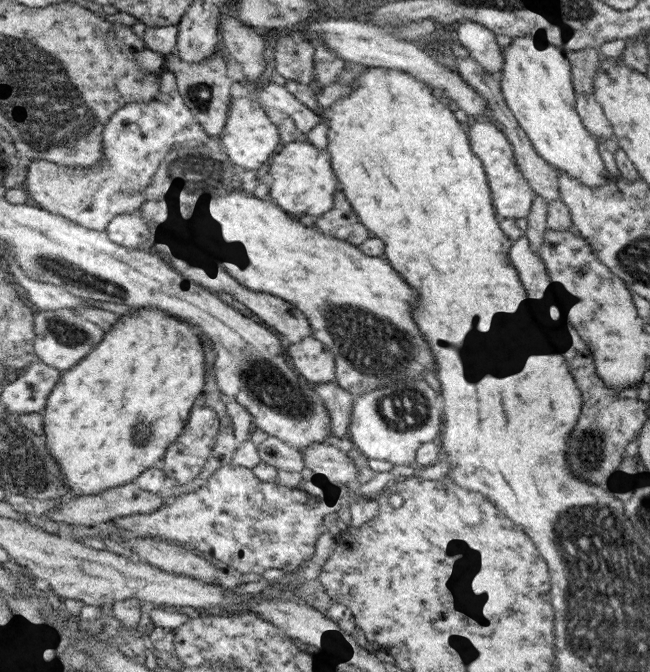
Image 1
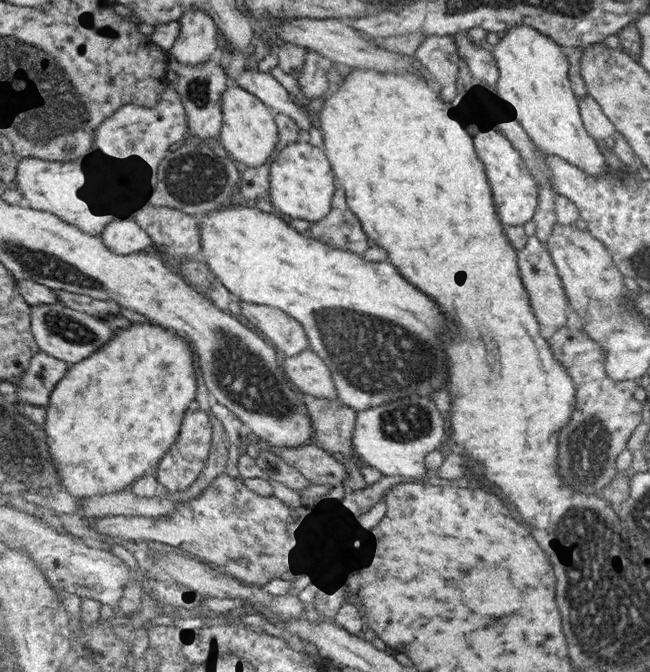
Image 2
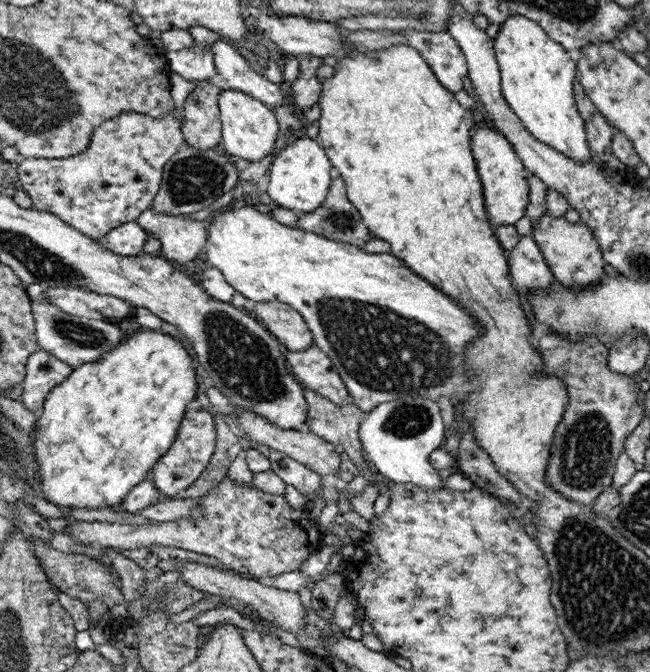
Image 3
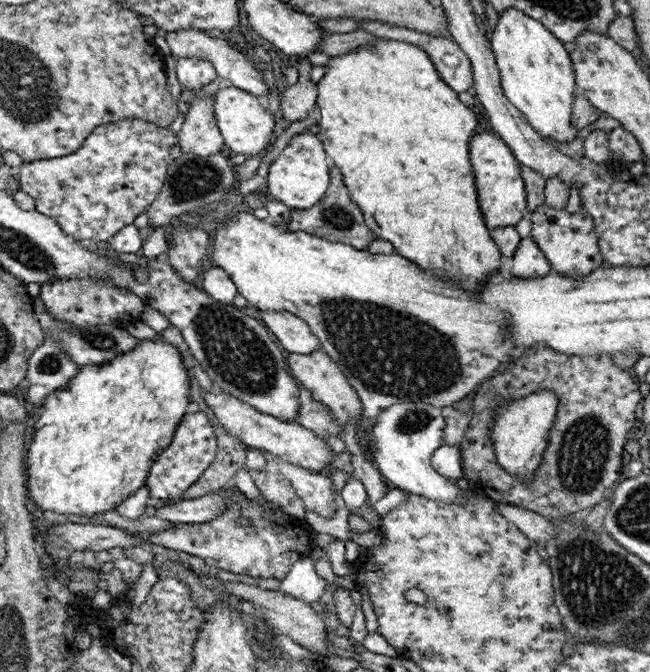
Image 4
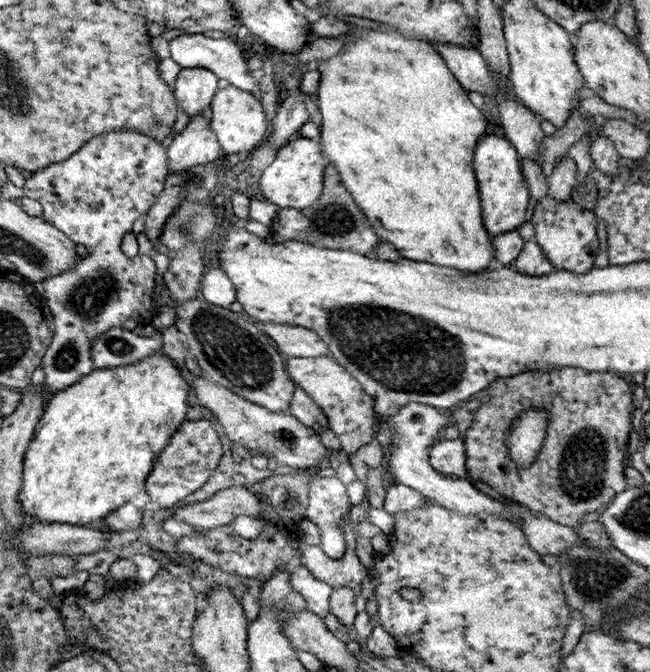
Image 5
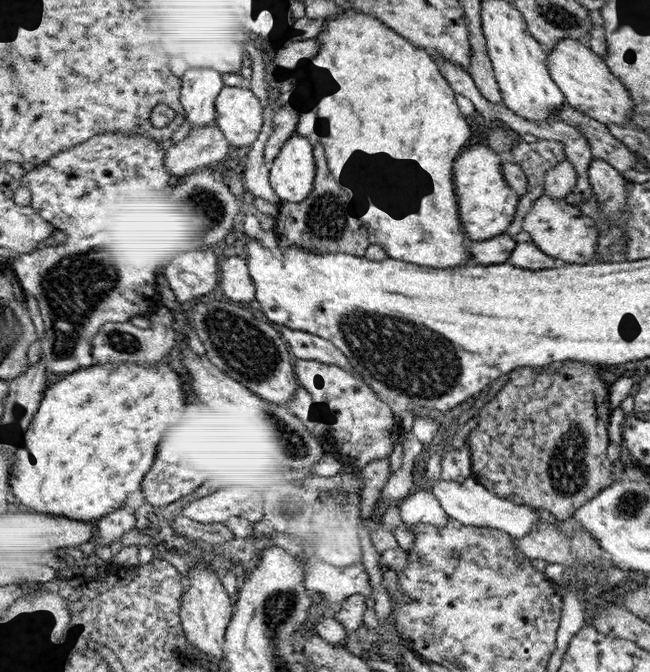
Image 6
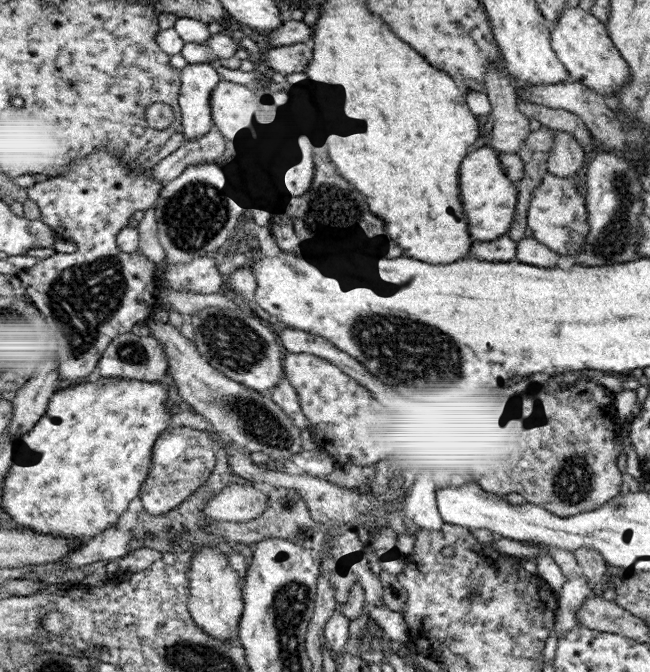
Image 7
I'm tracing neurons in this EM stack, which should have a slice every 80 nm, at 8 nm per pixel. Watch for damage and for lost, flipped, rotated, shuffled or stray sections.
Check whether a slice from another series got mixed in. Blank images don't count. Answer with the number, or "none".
none

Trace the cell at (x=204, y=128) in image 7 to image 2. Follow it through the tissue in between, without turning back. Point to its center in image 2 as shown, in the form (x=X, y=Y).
(x=200, y=38)

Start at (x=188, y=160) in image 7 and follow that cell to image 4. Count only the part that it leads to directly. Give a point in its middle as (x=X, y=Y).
(x=201, y=135)

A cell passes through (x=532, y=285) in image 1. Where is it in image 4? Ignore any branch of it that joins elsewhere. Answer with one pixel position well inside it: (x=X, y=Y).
(x=529, y=263)

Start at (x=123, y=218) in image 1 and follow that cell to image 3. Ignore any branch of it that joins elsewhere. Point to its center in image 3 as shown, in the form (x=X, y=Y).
(x=130, y=239)

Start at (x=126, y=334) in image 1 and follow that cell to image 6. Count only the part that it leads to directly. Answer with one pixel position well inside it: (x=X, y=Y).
(x=99, y=432)

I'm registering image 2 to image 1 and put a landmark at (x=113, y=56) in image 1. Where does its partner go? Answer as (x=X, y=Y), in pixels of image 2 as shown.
(x=113, y=54)

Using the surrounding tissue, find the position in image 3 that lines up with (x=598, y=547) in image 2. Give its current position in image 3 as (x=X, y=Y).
(x=594, y=546)

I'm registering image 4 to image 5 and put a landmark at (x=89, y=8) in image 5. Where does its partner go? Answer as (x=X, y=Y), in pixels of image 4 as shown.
(x=95, y=4)

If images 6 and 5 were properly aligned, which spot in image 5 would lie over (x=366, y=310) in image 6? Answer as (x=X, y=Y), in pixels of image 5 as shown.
(x=372, y=306)

